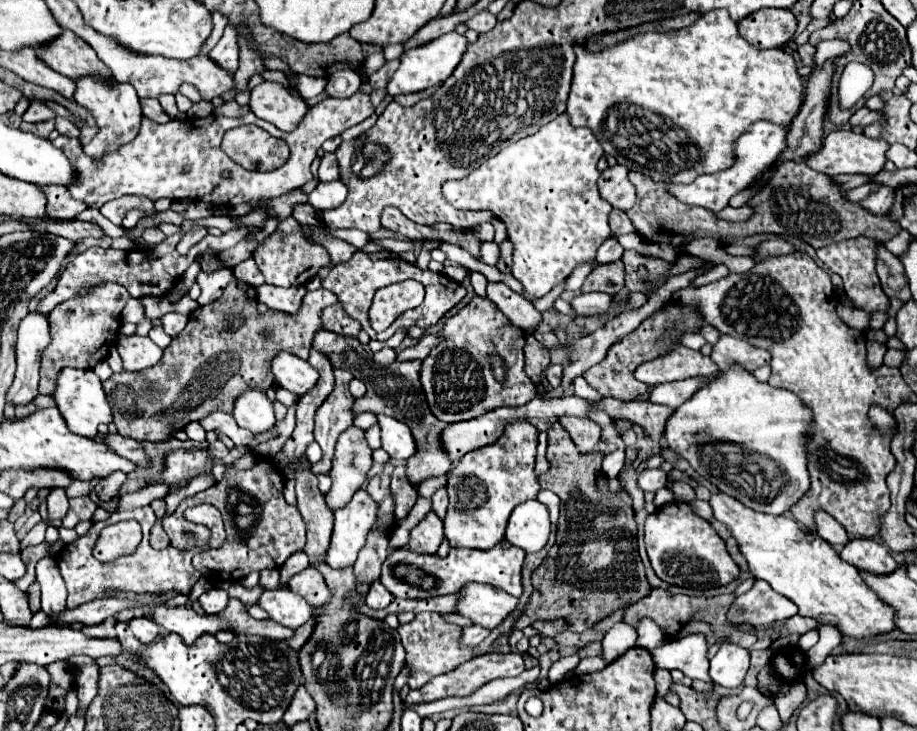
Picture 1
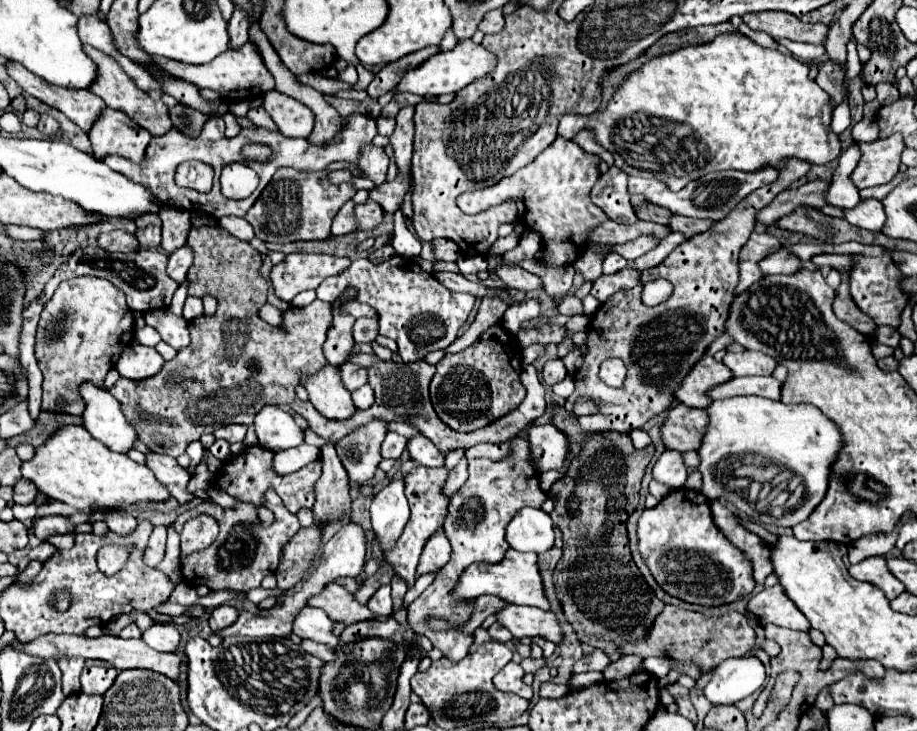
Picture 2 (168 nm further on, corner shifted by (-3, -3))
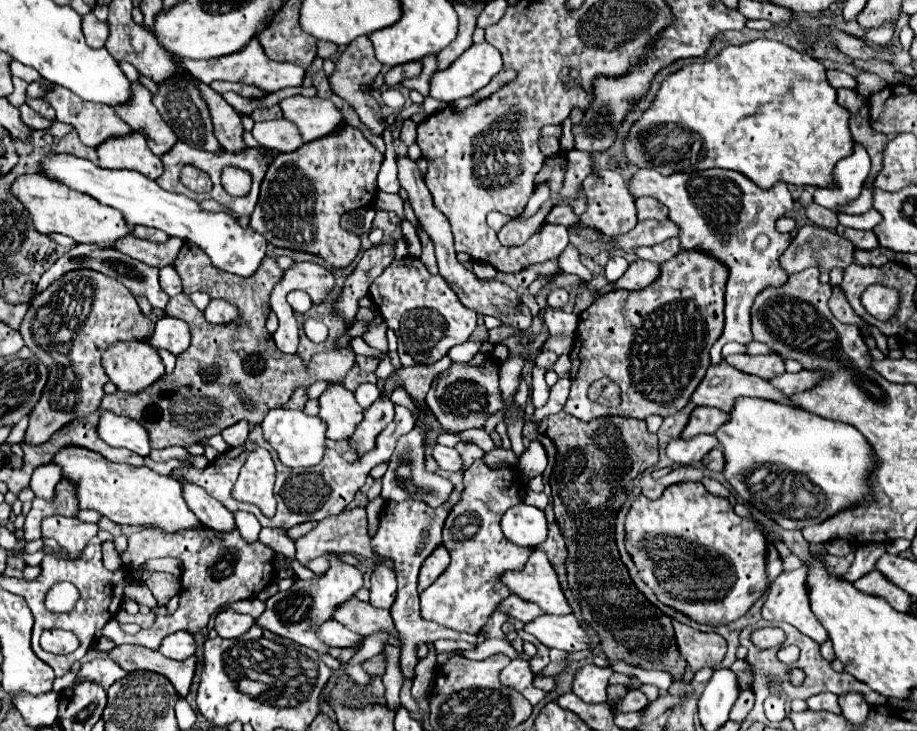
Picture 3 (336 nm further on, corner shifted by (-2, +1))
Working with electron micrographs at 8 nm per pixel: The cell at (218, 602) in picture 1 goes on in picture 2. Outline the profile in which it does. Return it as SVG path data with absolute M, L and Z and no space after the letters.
M220 605L220 607L212 609L208 623L216 631L216 629L232 625L232 621L236 621L236 617L238 617L238 609L236 607L232 607L232 605Z

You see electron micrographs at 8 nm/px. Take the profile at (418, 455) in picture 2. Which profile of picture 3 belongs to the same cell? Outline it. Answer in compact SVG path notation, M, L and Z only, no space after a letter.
M437 445L437 447L433 449L433 457L435 457L435 461L439 463L439 467L445 469L445 471L461 471L461 469L463 469L461 455L457 453L455 447Z

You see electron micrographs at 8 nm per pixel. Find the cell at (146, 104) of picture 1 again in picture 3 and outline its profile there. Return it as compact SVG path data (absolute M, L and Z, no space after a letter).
M137 81L133 85L135 85L135 93L131 97L131 105L119 105L119 109L115 111L127 125L131 125L133 131L143 135L147 139L149 149L157 157L161 157L167 151L171 151L171 147L177 143L177 135L159 117L159 111L151 103L151 93Z

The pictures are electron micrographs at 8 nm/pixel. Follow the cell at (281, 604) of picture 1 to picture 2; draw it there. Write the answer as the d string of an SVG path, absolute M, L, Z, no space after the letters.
M310 605L302 607L292 621L292 631L298 637L306 637L306 639L324 643L330 649L334 649L334 645L338 645L338 639L332 635L332 621L318 607L310 607Z

